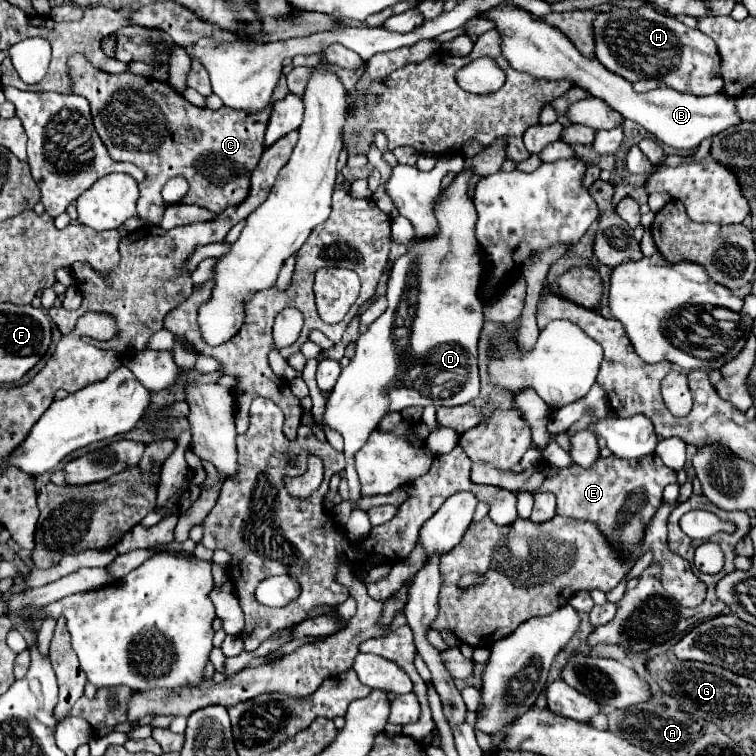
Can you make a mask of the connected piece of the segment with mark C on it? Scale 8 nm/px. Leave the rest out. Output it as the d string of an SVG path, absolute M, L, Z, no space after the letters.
M72 55L68 65L74 81L72 91L90 101L94 127L108 147L110 157L114 161L130 161L146 173L146 179L138 185L140 219L152 225L162 221L162 187L168 179L178 175L190 185L188 195L182 201L200 205L212 213L220 213L246 199L250 173L266 149L264 131L270 107L256 115L230 107L218 111L200 109L188 103L168 83L132 73L110 75L94 69L84 55Z

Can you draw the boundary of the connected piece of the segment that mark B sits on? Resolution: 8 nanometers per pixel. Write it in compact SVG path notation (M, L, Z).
M504 1L478 15L486 15L486 19L496 25L496 31L500 33L502 39L502 57L510 63L512 69L532 75L534 79L548 79L548 81L568 79L574 85L590 91L594 97L604 99L626 119L640 123L648 133L654 135L654 139L658 139L668 147L674 147L678 151L694 151L704 139L724 131L730 125L740 123L736 115L734 99L722 93L696 97L696 95L672 91L670 87L658 87L646 93L634 93L632 83L604 69L604 65L598 63L596 57L580 55L576 45L564 33L560 33L560 29L552 27L544 19L532 15L530 11L514 3Z

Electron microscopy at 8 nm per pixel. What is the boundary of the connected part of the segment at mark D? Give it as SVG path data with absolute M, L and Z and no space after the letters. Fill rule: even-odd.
M462 169L462 171L454 177L454 181L452 181L446 189L440 191L440 195L438 195L438 199L436 199L436 203L434 203L434 215L436 215L436 221L438 221L438 233L432 235L432 237L416 239L416 241L412 243L412 247L410 247L400 259L394 261L394 267L392 267L390 279L388 279L388 287L386 287L388 307L386 307L386 311L368 327L368 331L366 331L364 335L358 337L358 341L356 341L356 355L354 355L354 359L342 369L340 379L336 381L336 385L334 385L334 389L332 389L332 395L330 395L328 403L326 403L324 423L330 425L332 429L336 429L336 431L344 437L344 455L346 455L346 468L344 473L348 481L350 494L350 499L348 499L348 501L350 501L350 505L352 505L352 511L358 511L358 509L356 509L356 503L358 503L358 499L360 499L360 481L354 466L354 455L356 455L356 451L366 443L368 435L378 427L378 421L380 421L386 413L390 413L390 411L402 411L404 407L412 407L412 405L418 405L418 407L426 407L426 405L434 405L434 407L458 407L458 405L470 403L470 401L476 399L478 393L480 393L480 377L478 377L478 339L480 339L482 325L484 325L484 315L482 315L482 305L484 305L484 303L482 303L480 297L478 297L478 287L480 287L478 275L482 275L482 247L480 247L480 243L478 243L478 239L476 239L476 219L478 219L478 215L476 215L476 209L474 209L474 203L472 203L470 195L468 195L468 187L470 187L470 179L472 179L472 177L474 177L474 169ZM412 269L416 269L416 273L418 273L418 287L416 287L416 291L412 293L412 299L410 299L410 301L412 301L412 307L408 307L406 303L402 303L402 295L404 295L404 291L406 291L406 287L408 287L408 273L410 273Z

